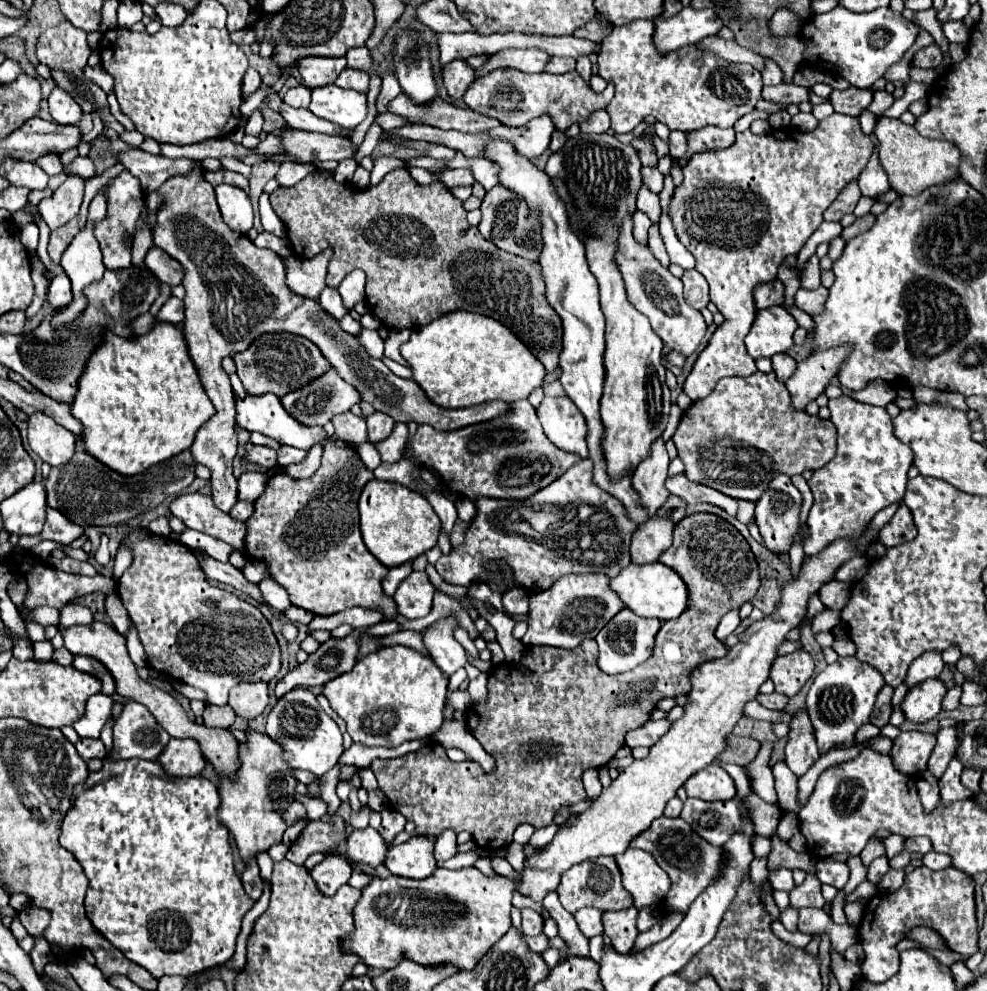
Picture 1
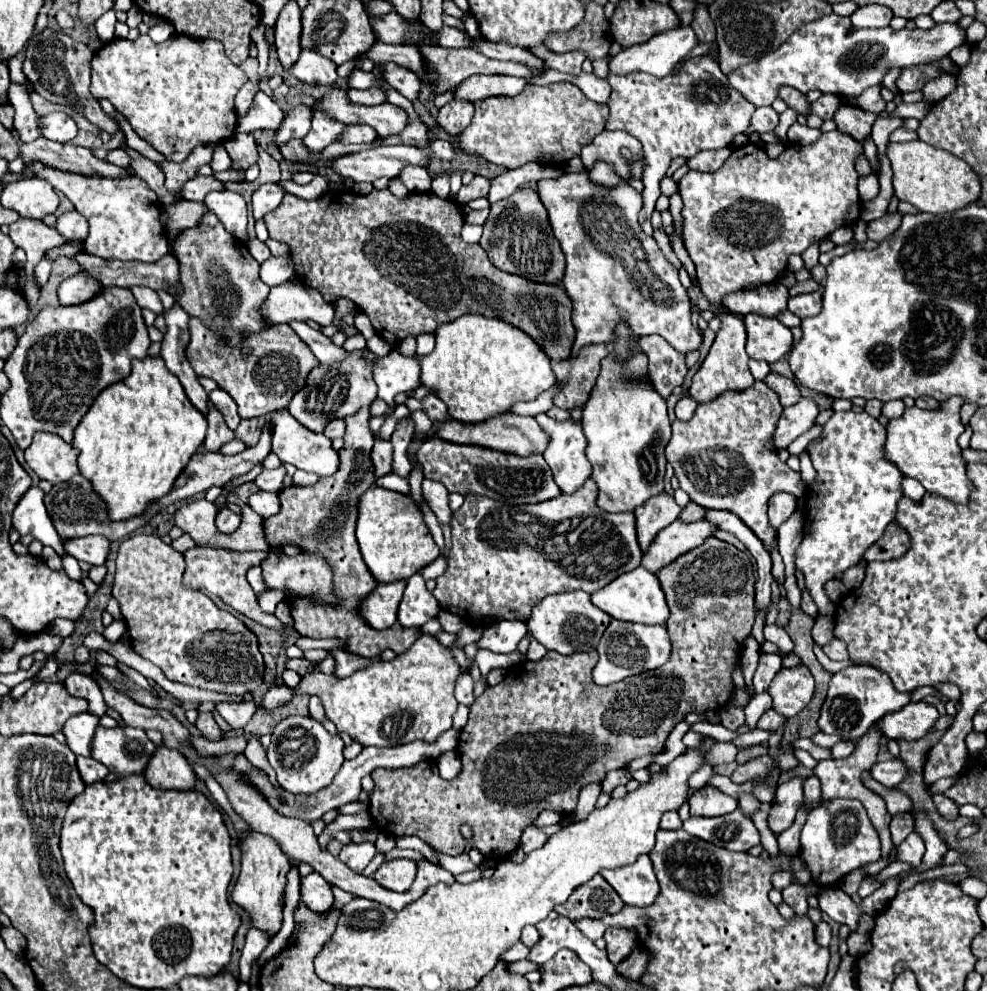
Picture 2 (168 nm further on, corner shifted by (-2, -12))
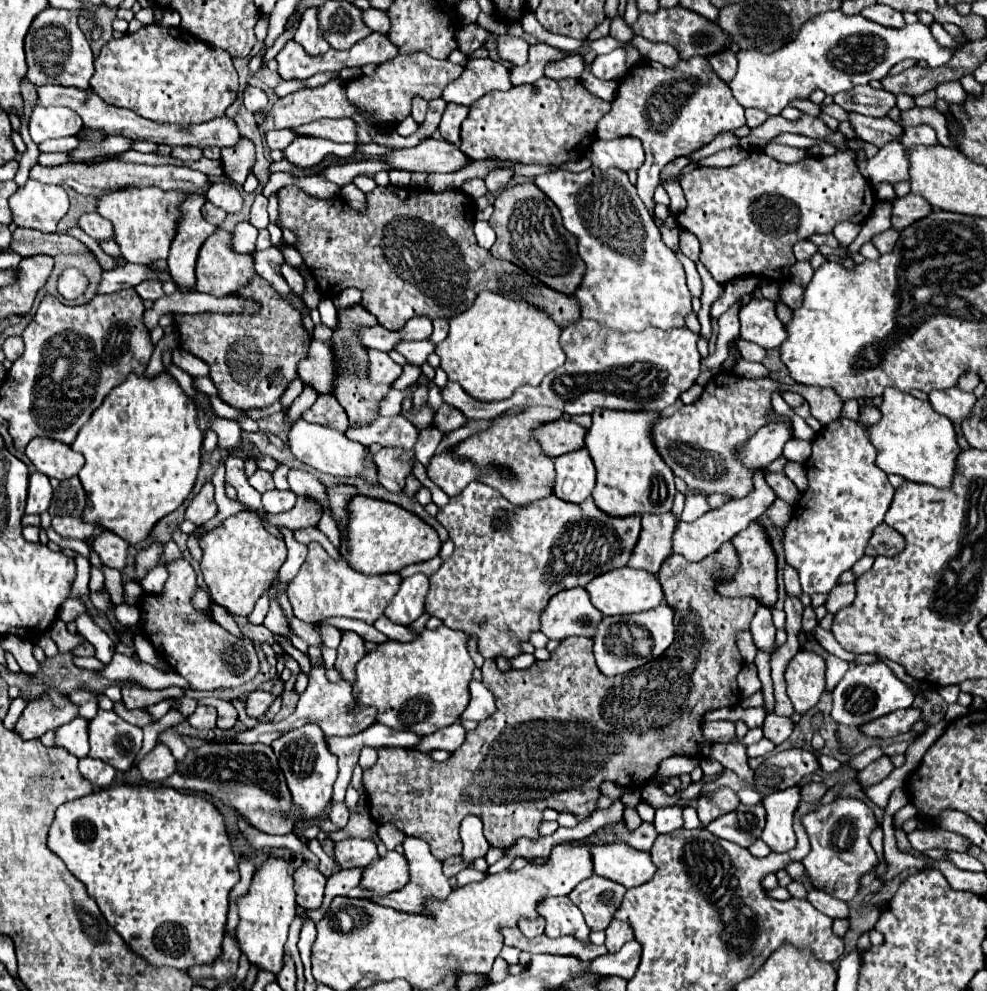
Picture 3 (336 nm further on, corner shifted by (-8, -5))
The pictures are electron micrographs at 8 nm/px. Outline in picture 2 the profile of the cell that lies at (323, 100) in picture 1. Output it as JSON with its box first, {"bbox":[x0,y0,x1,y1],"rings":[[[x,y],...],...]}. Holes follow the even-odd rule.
{"bbox":[303,111,345,153],"rings":[[[315,111],[311,129],[303,139],[303,145],[309,153],[321,153],[329,143],[335,141],[335,137],[337,137],[337,133],[341,133],[341,129],[345,129],[345,125],[341,125],[339,121],[329,121],[329,117],[325,117],[325,113]]]}

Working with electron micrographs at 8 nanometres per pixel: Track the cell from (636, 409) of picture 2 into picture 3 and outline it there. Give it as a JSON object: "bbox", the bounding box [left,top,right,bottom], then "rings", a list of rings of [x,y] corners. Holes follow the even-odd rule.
{"bbox":[585,410,675,516],"rings":[[[593,410],[593,424],[585,434],[585,446],[597,468],[597,484],[593,500],[599,510],[611,516],[631,514],[663,514],[671,510],[675,482],[671,468],[663,462],[651,438],[651,426],[659,420],[659,412],[619,412]]]}

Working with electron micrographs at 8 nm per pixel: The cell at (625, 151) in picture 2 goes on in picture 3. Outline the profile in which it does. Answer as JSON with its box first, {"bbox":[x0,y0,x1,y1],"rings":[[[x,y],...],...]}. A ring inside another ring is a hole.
{"bbox":[589,136,645,172],"rings":[[[635,136],[615,138],[615,140],[597,138],[589,148],[589,160],[599,170],[617,168],[629,172],[629,170],[637,170],[643,164],[645,152],[639,138]]]}

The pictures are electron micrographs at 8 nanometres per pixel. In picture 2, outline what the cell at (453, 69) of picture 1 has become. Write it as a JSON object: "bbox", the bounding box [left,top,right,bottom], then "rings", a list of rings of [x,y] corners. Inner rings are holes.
{"bbox":[437,101,473,135],"rings":[[[451,101],[439,109],[437,123],[449,135],[459,135],[473,117],[473,103],[469,101]]]}

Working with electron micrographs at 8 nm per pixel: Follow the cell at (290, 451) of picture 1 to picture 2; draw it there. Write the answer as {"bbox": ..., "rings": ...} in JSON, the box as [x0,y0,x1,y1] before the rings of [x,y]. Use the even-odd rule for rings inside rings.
{"bbox":[255,465,285,491],"rings":[[[283,465],[279,469],[263,469],[257,479],[255,479],[255,485],[259,491],[277,491],[281,487],[281,481],[283,481],[283,475],[285,475],[285,469]]]}

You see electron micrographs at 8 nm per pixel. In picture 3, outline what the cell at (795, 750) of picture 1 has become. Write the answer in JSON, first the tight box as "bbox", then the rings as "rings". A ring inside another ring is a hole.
{"bbox":[761,786,801,852],"rings":[[[791,786],[789,790],[779,790],[763,798],[763,808],[767,812],[767,824],[763,828],[761,840],[773,852],[785,852],[795,846],[793,814],[799,806],[799,800],[801,800],[799,786]]]}

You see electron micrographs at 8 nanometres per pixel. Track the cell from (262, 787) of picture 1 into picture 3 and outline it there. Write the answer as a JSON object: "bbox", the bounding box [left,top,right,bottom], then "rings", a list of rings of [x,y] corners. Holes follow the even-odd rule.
{"bbox":[237,856,297,974],"rings":[[[269,856],[253,874],[251,888],[237,900],[237,906],[241,918],[237,926],[239,948],[247,954],[251,964],[257,964],[261,970],[277,974],[283,968],[283,944],[287,942],[289,926],[297,916],[293,874],[289,862],[277,856]]]}

